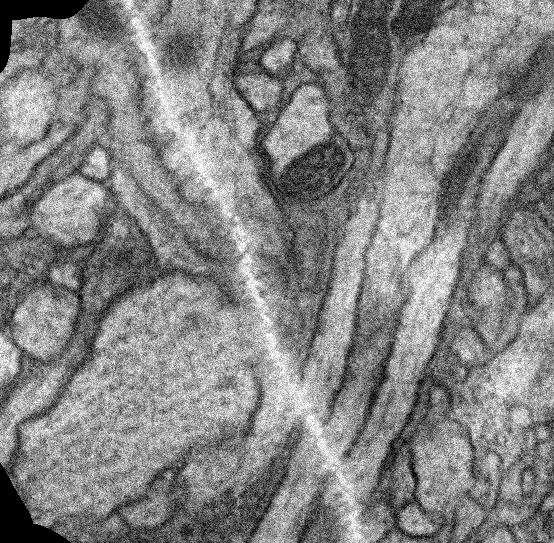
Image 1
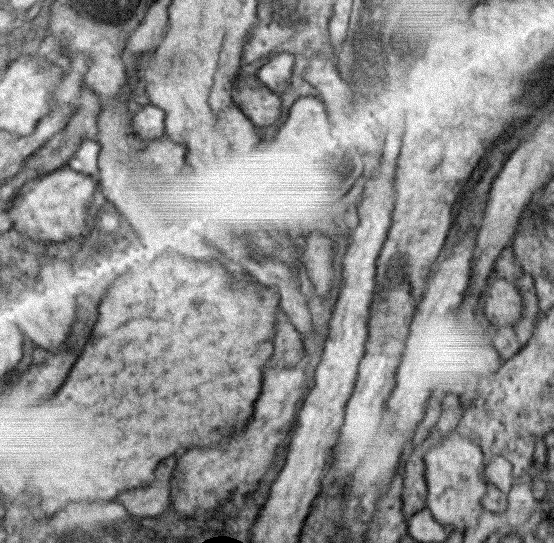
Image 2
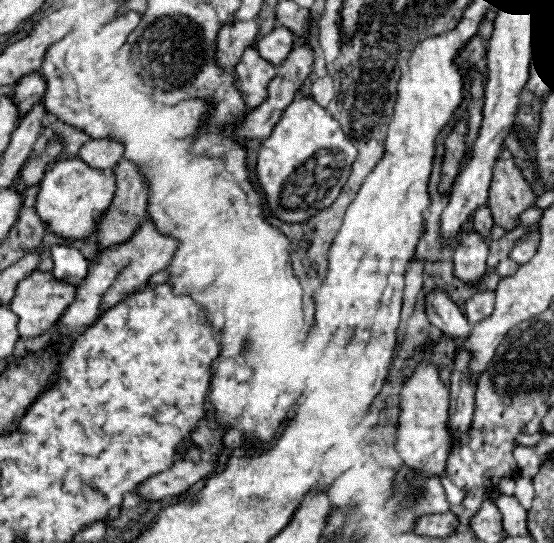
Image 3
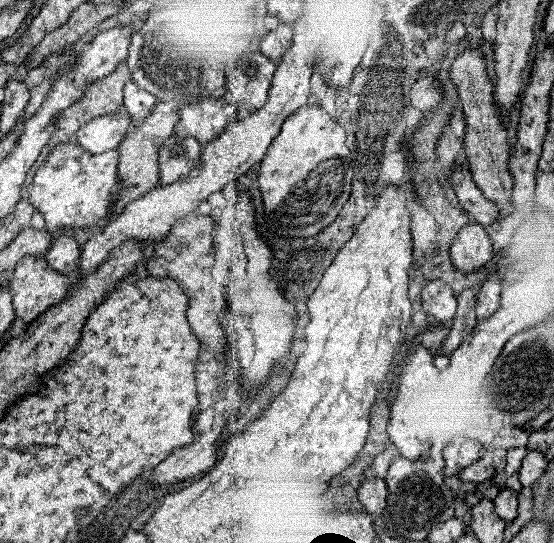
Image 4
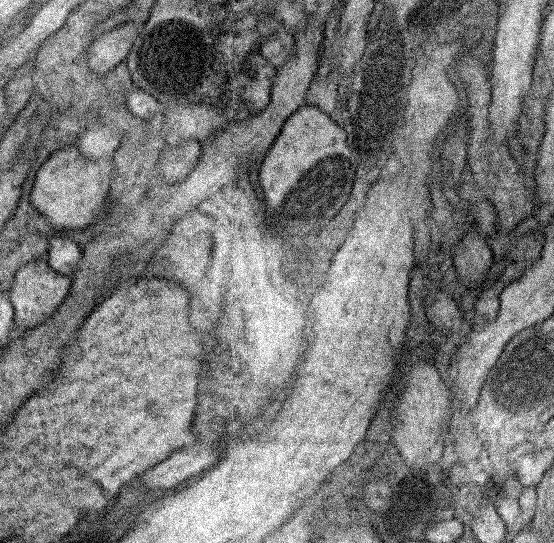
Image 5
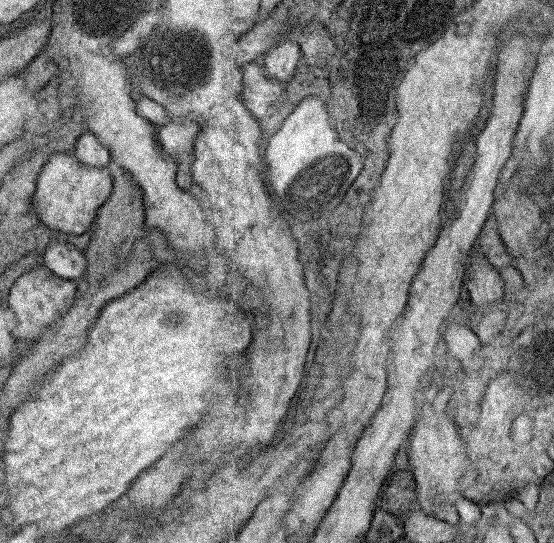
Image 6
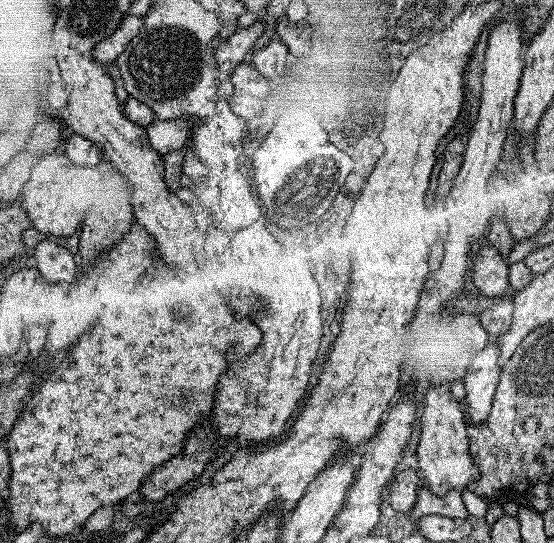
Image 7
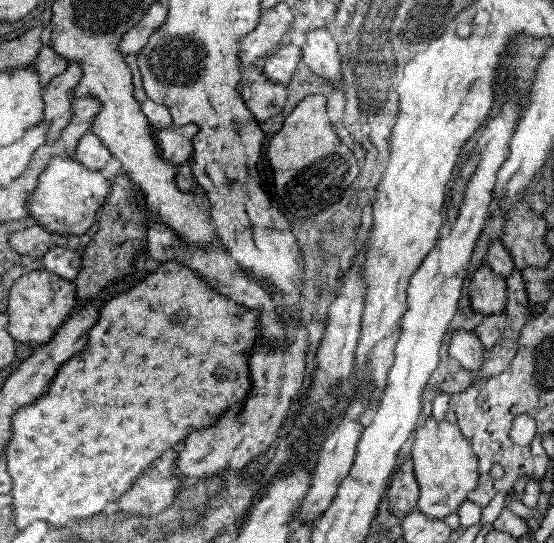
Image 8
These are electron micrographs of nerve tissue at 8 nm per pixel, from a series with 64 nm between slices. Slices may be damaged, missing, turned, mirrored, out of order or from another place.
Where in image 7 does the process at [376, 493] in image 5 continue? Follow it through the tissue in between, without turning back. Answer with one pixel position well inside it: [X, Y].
[404, 490]

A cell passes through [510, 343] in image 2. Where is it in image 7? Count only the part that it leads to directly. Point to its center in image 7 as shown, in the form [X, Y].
[496, 319]

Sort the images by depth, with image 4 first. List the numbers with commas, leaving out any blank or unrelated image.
4, 5, 3, 7, 6, 8, 1, 2

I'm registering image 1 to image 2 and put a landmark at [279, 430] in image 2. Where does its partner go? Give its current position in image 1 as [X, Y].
[278, 443]

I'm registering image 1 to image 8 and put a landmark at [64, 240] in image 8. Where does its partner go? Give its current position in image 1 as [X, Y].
[69, 250]

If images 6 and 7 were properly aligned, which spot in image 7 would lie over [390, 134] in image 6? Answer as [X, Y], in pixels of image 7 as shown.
[379, 137]

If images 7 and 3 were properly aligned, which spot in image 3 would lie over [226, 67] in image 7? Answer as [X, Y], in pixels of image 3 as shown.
[233, 56]

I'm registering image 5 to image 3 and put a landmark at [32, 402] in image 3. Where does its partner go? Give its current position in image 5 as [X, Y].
[28, 394]

